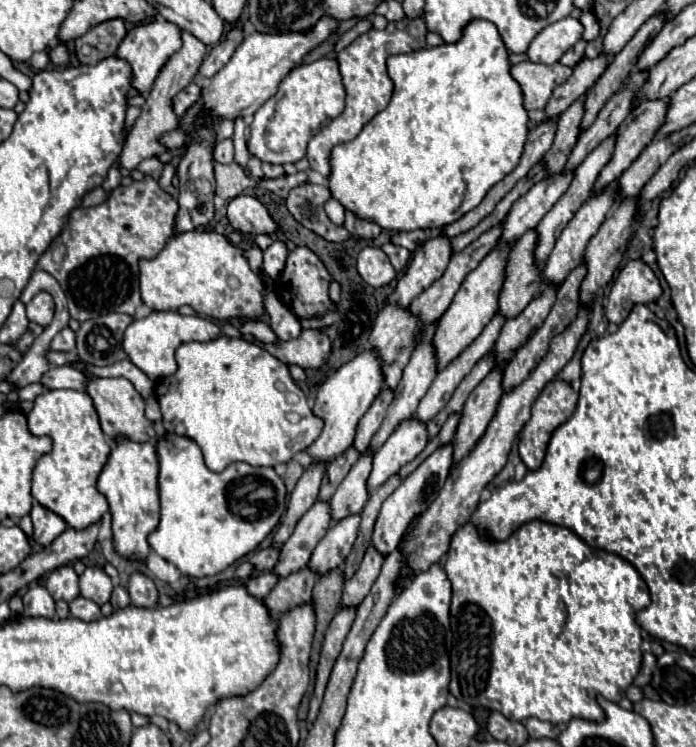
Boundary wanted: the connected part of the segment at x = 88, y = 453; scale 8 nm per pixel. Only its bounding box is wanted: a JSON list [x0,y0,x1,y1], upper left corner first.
[27,390,111,530]

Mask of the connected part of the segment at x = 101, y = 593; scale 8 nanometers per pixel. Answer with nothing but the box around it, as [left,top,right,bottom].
[79,566,113,606]

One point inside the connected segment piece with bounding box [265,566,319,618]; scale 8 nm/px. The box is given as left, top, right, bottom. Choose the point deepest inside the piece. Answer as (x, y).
(296, 587)

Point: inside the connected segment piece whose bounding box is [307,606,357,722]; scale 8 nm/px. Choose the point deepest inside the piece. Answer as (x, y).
(341, 624)

